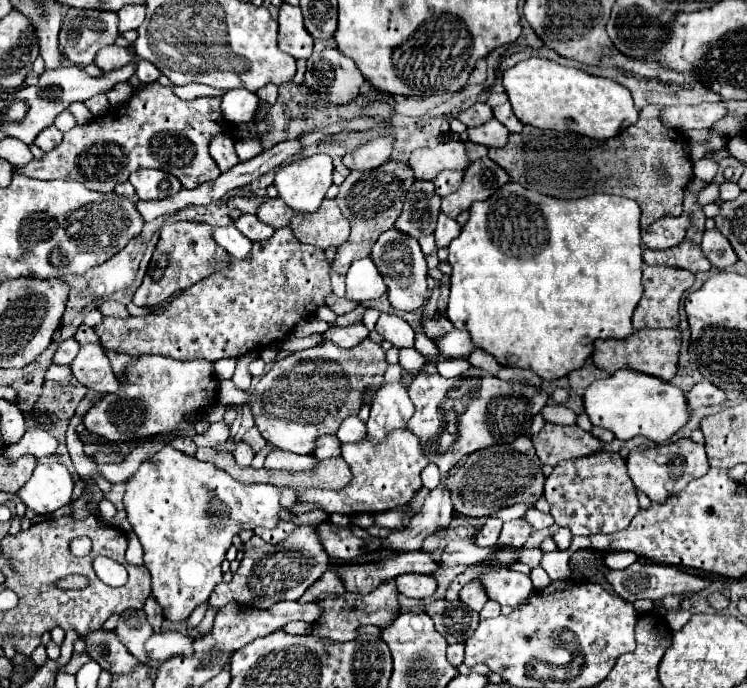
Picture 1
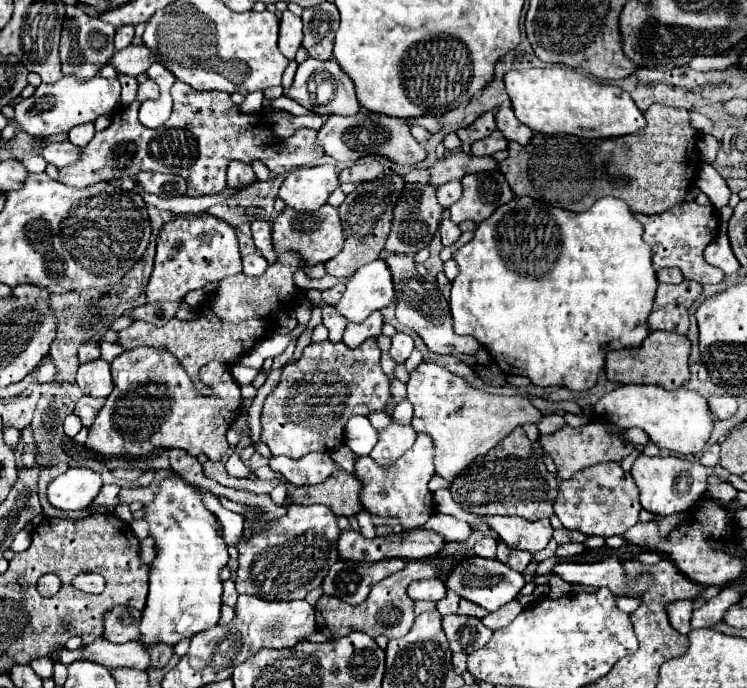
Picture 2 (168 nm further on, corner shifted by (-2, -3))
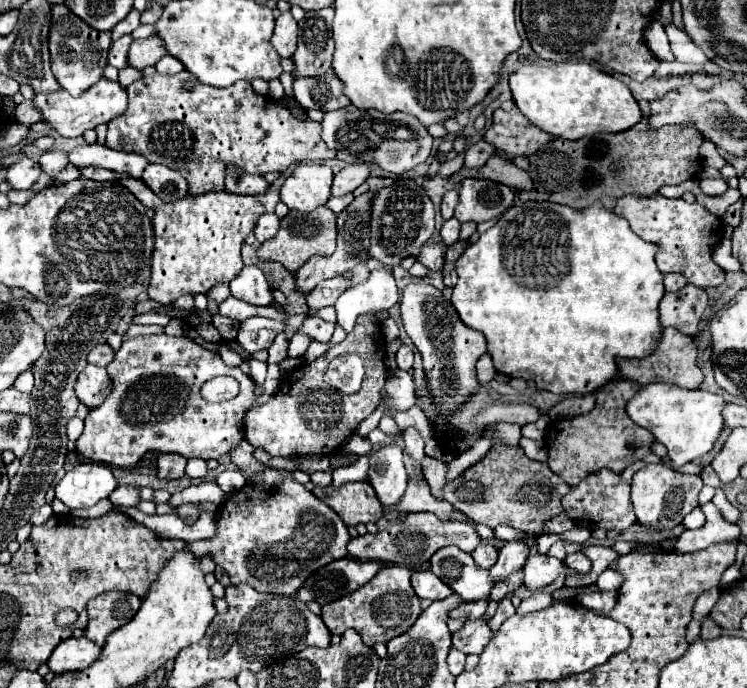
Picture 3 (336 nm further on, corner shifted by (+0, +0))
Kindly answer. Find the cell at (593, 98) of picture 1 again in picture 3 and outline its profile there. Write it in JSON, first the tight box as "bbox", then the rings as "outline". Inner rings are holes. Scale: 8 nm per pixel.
{"bbox":[509,62,643,140],"outline":[[[565,62],[555,66],[523,66],[509,78],[513,100],[529,122],[553,136],[579,140],[599,132],[625,132],[643,116],[631,90],[615,76],[589,62]]]}

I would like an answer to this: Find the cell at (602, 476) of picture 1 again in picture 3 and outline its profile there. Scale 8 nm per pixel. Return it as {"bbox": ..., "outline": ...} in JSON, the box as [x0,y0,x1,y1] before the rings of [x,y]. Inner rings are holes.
{"bbox":[563,470,635,530],"outline":[[[609,470],[591,474],[579,486],[571,488],[571,492],[563,496],[563,506],[569,514],[569,518],[577,526],[585,526],[589,530],[593,530],[593,528],[627,530],[631,524],[635,524],[633,504],[629,498],[629,484],[625,484],[619,474],[611,474]]]}

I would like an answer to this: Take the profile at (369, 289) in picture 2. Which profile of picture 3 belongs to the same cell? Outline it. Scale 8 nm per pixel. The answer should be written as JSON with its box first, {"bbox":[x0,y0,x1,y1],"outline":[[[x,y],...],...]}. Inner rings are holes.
{"bbox":[335,270,399,332],"outline":[[[373,270],[367,282],[349,288],[343,292],[335,304],[337,308],[337,324],[351,332],[355,318],[367,312],[389,310],[399,302],[399,290],[395,278],[385,270]]]}

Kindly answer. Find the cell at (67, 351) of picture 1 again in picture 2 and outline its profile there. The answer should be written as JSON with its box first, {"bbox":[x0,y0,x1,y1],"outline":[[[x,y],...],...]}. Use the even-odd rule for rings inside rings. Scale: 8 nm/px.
{"bbox":[77,341,99,363],"outline":[[[87,341],[79,347],[79,353],[77,353],[79,361],[81,363],[87,363],[87,361],[93,361],[93,359],[99,359],[99,343],[95,341]]]}

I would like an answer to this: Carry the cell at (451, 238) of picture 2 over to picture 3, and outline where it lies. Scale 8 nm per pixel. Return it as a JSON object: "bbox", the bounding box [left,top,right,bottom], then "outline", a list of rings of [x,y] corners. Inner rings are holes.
{"bbox":[441,218,461,246],"outline":[[[455,218],[443,222],[441,238],[443,238],[443,242],[445,242],[447,246],[453,246],[455,242],[459,242],[459,228],[461,228],[461,224],[459,224]]]}

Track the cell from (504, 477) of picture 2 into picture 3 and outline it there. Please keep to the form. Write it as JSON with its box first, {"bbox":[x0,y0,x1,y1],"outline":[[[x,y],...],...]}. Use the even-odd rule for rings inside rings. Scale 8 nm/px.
{"bbox":[443,444,571,536],"outline":[[[495,444],[491,452],[481,462],[467,468],[461,478],[479,484],[445,482],[443,498],[453,504],[453,508],[461,510],[477,524],[487,524],[489,528],[507,524],[533,536],[543,536],[545,524],[565,512],[561,498],[571,490],[571,486],[567,486],[547,464],[529,460],[519,446],[507,444]]]}

